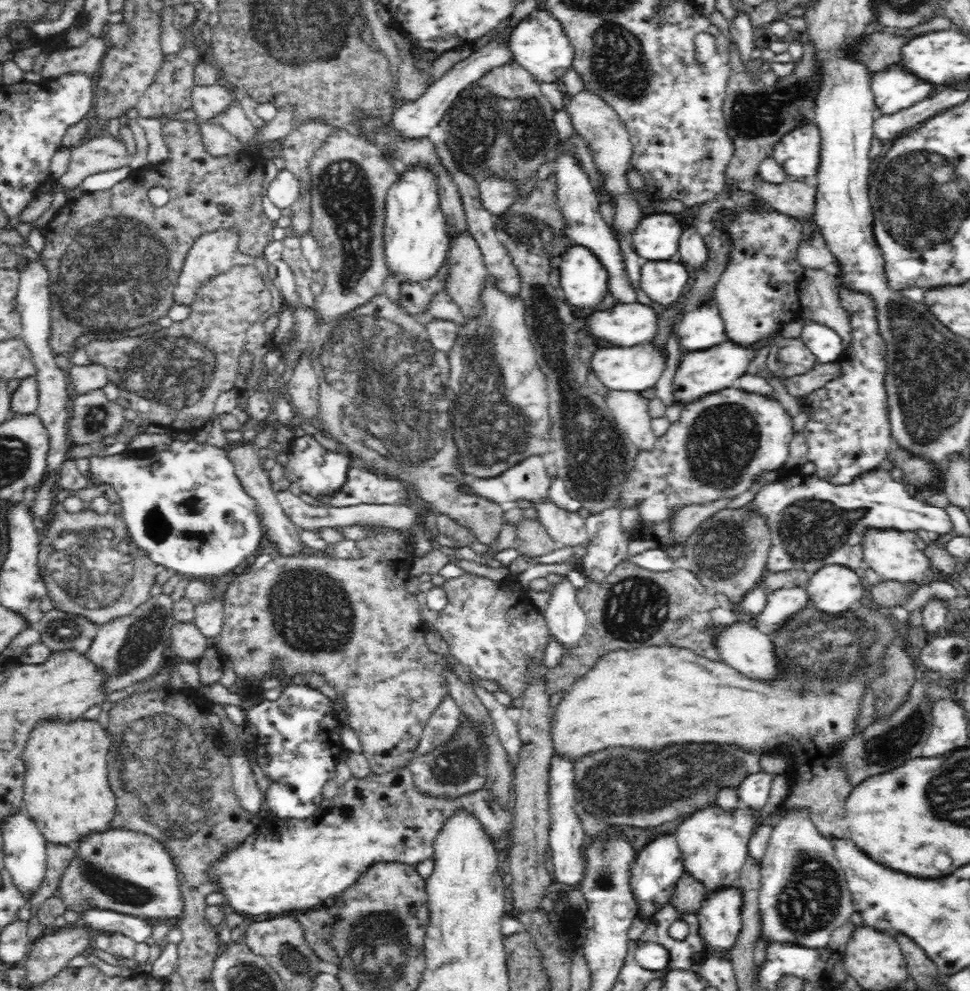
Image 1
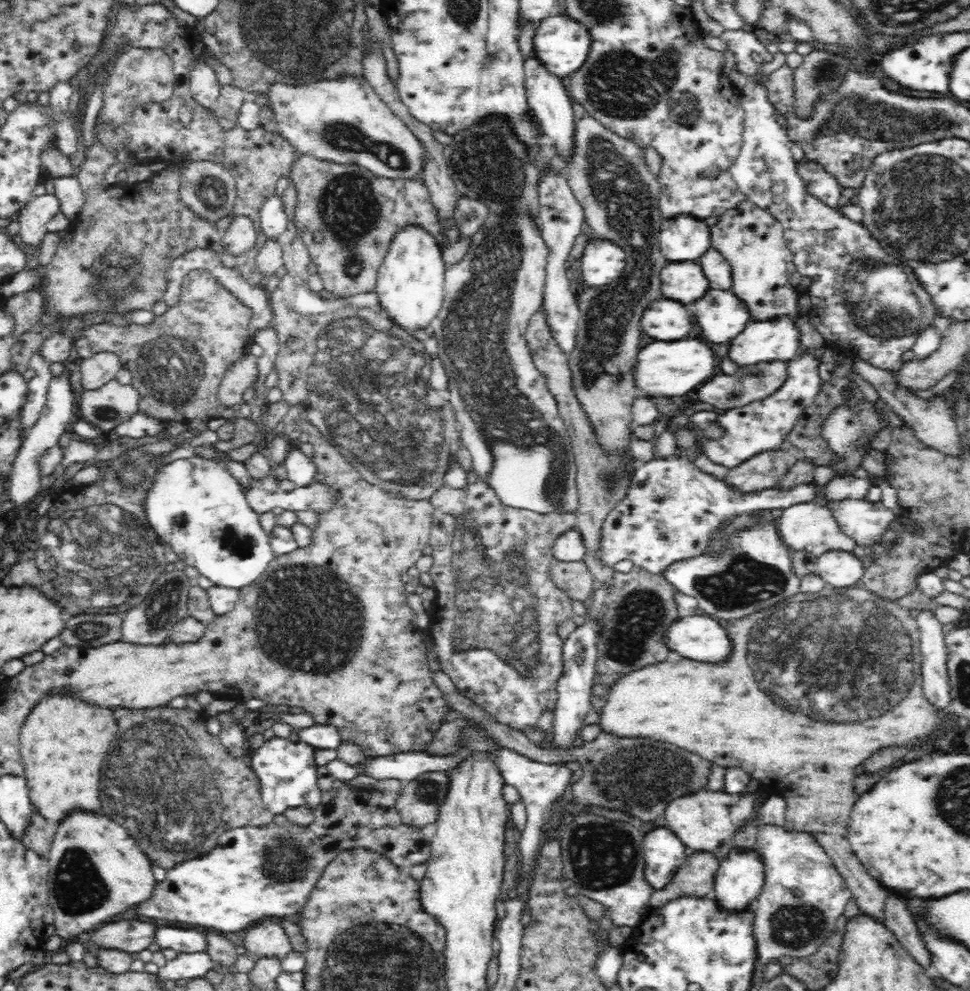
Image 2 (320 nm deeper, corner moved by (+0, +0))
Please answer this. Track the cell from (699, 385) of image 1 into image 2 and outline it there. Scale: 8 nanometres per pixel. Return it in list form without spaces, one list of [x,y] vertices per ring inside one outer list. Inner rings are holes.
[[[786,316],[776,317],[772,320],[748,323],[744,330],[731,340],[730,346],[728,346],[728,355],[724,358],[739,368],[772,360],[791,361],[796,358],[798,346],[799,333],[796,331],[793,320],[788,320]]]

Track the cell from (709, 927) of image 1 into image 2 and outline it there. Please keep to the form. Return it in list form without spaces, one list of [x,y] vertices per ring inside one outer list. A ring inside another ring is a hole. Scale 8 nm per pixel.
[[[734,849],[730,854],[728,860],[722,860],[719,864],[718,871],[715,875],[713,890],[711,896],[715,898],[716,908],[725,914],[746,914],[750,913],[753,908],[753,902],[758,896],[763,886],[763,865],[758,859],[755,851],[742,852]]]

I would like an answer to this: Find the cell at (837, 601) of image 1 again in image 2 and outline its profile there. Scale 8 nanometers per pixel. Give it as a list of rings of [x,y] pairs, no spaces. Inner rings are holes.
[[[827,552],[817,558],[815,574],[822,579],[826,586],[846,590],[855,586],[856,582],[862,578],[866,562],[853,553]]]

